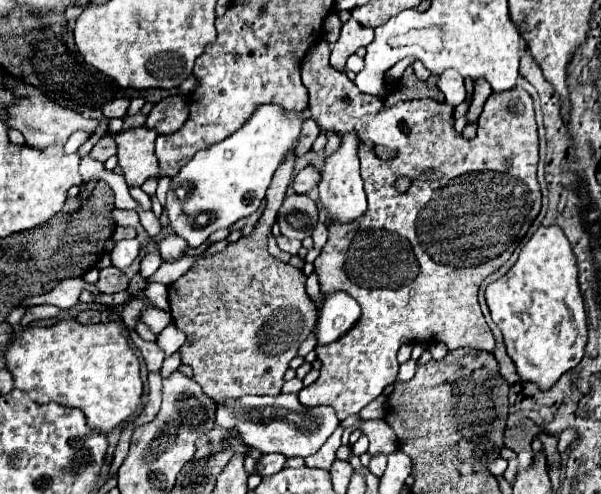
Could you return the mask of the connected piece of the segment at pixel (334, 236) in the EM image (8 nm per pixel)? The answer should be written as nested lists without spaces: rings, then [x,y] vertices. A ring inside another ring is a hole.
[[[321,39],[307,51],[301,63],[301,79],[309,91],[309,117],[325,133],[359,135],[361,177],[365,181],[369,207],[367,215],[359,221],[345,223],[343,227],[329,227],[329,239],[313,265],[325,295],[337,289],[347,291],[361,305],[361,317],[355,327],[335,343],[315,347],[317,359],[323,363],[321,375],[315,383],[299,391],[299,401],[307,407],[331,405],[343,421],[379,397],[387,385],[393,385],[399,371],[397,351],[405,343],[443,341],[447,351],[471,347],[493,353],[495,339],[479,309],[477,291],[481,281],[497,271],[525,237],[529,225],[539,215],[541,191],[535,175],[539,145],[533,103],[521,87],[491,93],[485,101],[475,139],[465,141],[453,131],[451,105],[419,99],[385,109],[379,97],[361,93],[343,71],[331,67],[329,55],[329,43]],[[375,147],[395,149],[395,155],[391,159],[381,159],[375,153]],[[401,177],[411,179],[411,187],[405,193],[399,193],[393,185]],[[451,179],[457,179],[457,187],[443,187]]]

